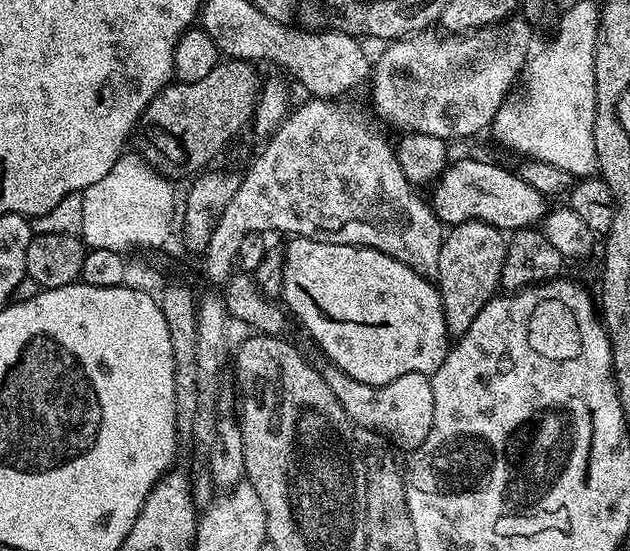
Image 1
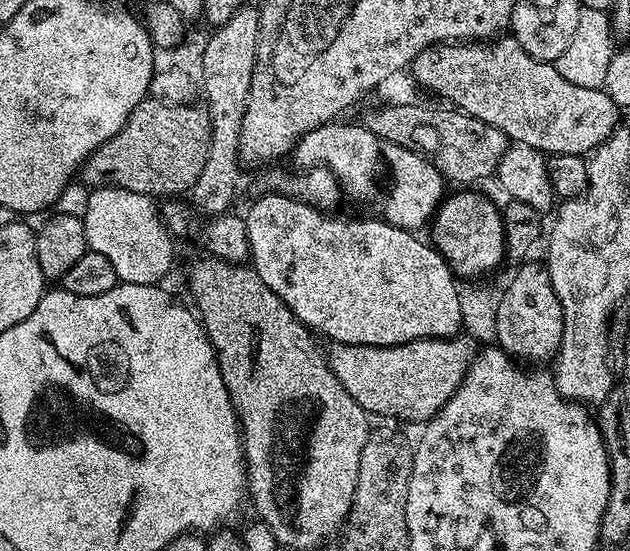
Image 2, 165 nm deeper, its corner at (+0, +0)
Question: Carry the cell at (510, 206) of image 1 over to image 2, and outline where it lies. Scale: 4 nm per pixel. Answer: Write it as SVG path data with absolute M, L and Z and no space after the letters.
M333 122L323 124L314 130L310 130L300 139L299 144L294 149L297 165L305 169L325 167L335 173L336 179L340 181L345 193L348 192L354 199L366 200L377 208L379 215L387 220L389 224L396 228L407 228L409 230L427 229L440 203L446 195L446 181L444 175L426 158L414 154L414 150L406 150L406 146L398 146L389 140L378 138L369 128L365 128L363 123L340 124L344 122Z

